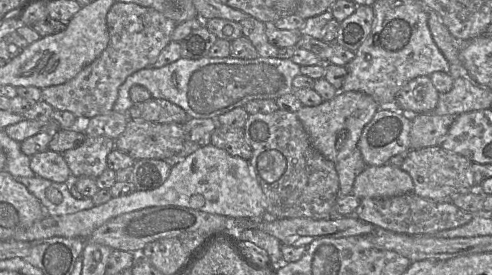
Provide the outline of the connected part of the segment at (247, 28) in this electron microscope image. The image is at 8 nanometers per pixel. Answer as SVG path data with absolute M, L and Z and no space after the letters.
M254 17L243 19L240 24L242 35L251 41L260 57L291 59L295 53L296 47L279 48L272 45L266 36L266 24Z

